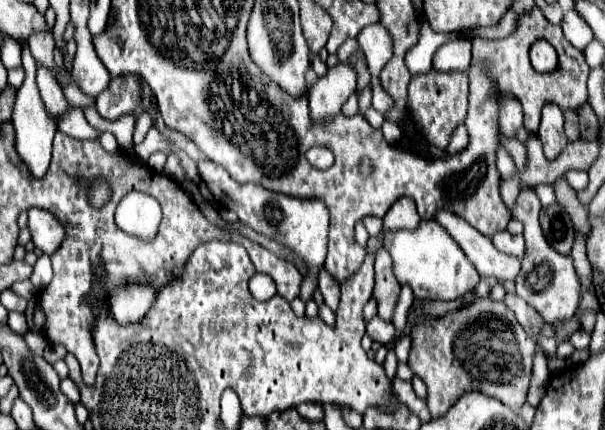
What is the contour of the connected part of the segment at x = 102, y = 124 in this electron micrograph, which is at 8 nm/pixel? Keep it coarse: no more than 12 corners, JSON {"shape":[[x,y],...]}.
{"shape":[[94,107],[82,109],[90,125],[116,135],[124,153],[132,151],[136,113],[122,115],[118,121],[100,119]]}

